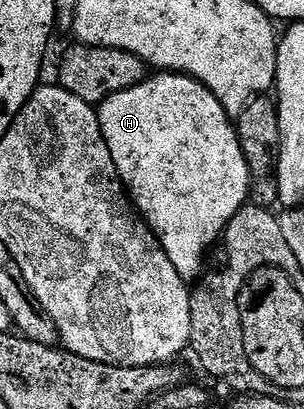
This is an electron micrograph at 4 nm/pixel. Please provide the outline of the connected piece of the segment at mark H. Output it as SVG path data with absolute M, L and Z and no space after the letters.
M155 73L152 74L144 83L139 83L136 87L125 89L121 93L113 93L105 102L98 104L99 124L101 133L105 137L105 145L109 145L109 153L113 153L113 165L117 165L117 173L121 177L123 186L127 188L127 194L140 219L146 223L150 231L157 237L161 249L173 261L173 269L177 269L179 276L189 285L194 284L196 280L204 274L203 254L214 245L215 242L224 238L229 221L248 202L251 194L251 182L249 181L249 165L245 161L245 153L241 149L239 132L232 116L225 113L221 101L205 89L196 79L189 75L180 75L178 73Z

